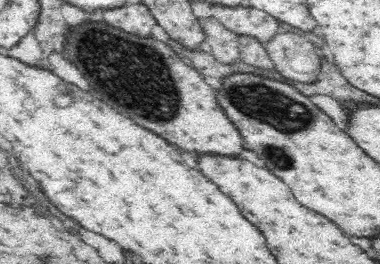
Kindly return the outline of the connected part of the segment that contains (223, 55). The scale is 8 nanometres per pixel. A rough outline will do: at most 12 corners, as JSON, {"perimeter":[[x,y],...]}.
{"perimeter":[[219,20],[201,24],[206,49],[222,64],[238,62],[239,37]]}

